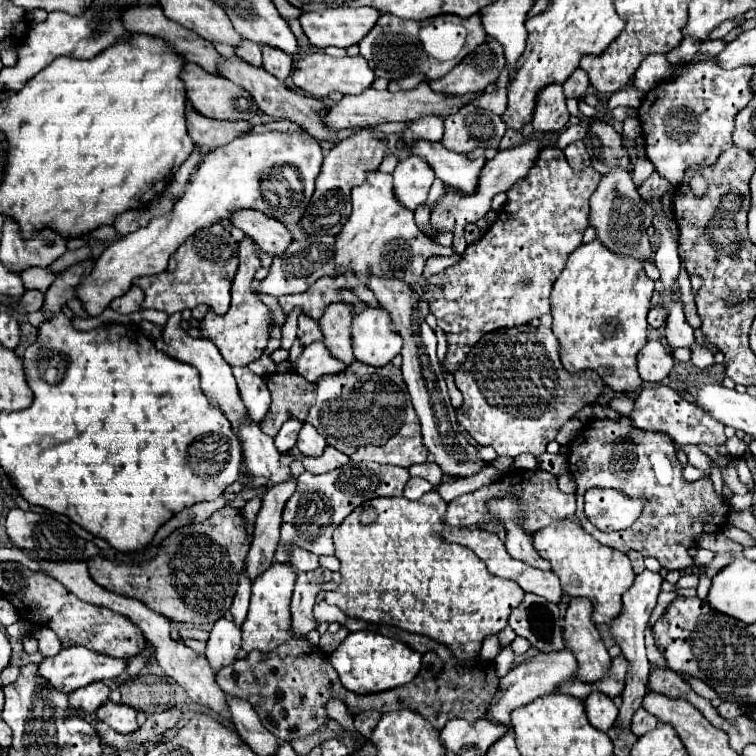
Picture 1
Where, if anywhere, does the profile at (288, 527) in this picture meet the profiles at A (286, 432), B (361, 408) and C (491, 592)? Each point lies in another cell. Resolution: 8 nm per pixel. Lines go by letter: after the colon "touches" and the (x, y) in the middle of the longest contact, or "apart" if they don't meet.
A: apart
B: touches (387, 463)
C: touches (353, 510)

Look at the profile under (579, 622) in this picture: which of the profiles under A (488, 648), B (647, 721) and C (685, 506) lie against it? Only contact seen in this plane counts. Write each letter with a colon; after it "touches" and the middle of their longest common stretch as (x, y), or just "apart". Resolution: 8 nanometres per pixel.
A: apart
B: apart
C: apart

